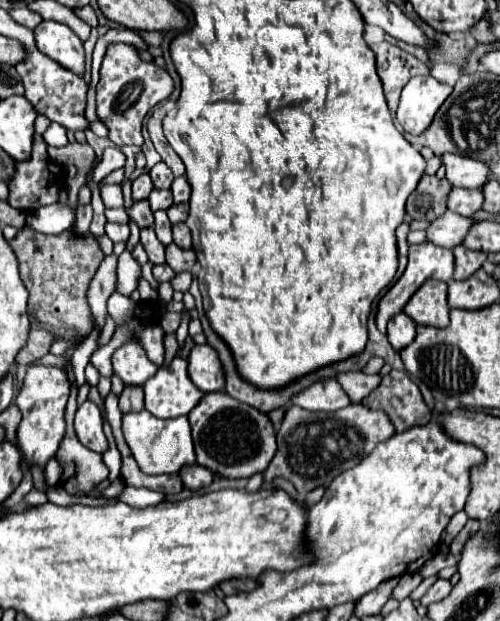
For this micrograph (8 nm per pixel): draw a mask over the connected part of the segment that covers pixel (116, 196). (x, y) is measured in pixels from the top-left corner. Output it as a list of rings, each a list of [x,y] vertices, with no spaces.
[[[102,185],[100,195],[106,207],[122,207],[122,185]]]

